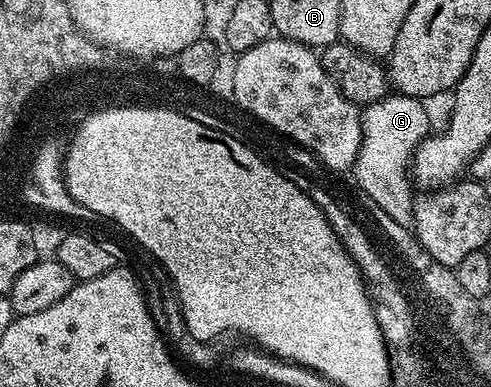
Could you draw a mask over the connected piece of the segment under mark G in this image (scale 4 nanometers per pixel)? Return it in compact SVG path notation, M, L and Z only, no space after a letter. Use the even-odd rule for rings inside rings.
M389 94L362 111L362 141L357 151L353 175L360 188L373 200L372 205L385 211L388 219L403 230L413 228L413 180L409 169L417 146L430 133L429 114L422 99Z

